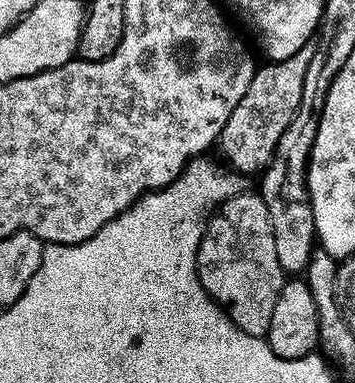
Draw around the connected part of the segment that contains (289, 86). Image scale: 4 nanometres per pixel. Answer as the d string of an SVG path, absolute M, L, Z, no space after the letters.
M308 44L295 51L291 59L269 61L254 72L251 87L247 87L246 94L227 119L219 138L219 148L228 168L242 175L257 175L269 166L271 155L275 155L275 143L279 143L279 135L287 131L287 123L295 119L295 111L303 99L303 75L307 75L307 63L311 63L312 54L312 44Z

